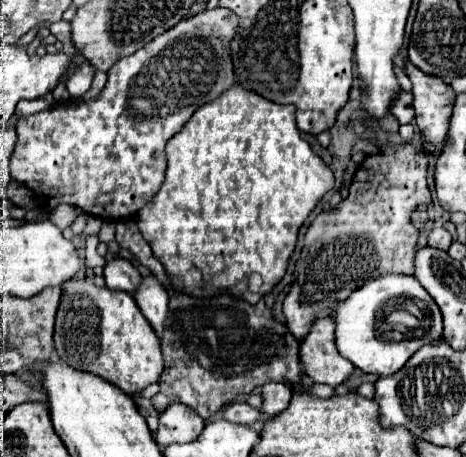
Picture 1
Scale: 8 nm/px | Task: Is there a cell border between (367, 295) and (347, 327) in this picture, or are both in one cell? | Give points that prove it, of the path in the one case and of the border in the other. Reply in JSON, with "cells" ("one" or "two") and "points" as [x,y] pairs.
{"cells":"one","points":[[364,313]]}

